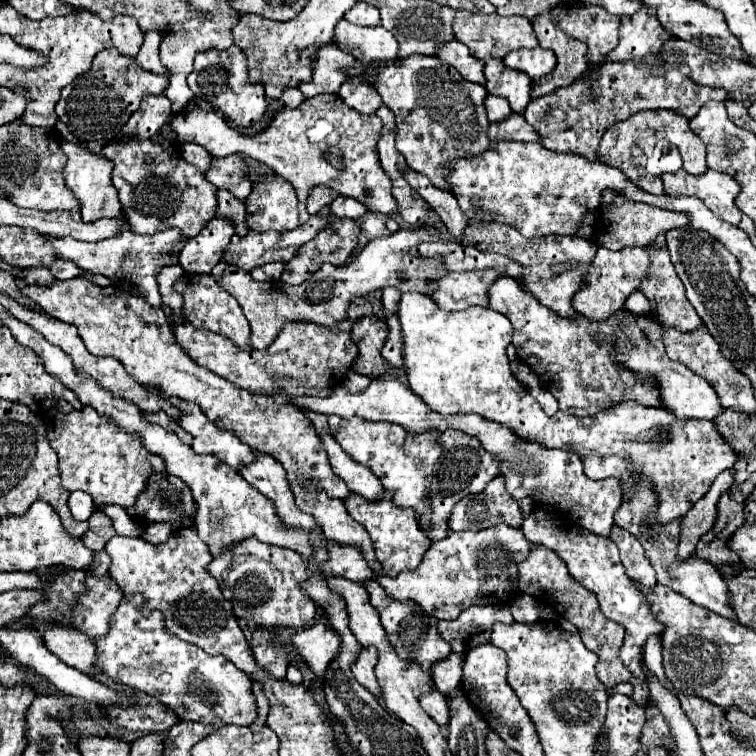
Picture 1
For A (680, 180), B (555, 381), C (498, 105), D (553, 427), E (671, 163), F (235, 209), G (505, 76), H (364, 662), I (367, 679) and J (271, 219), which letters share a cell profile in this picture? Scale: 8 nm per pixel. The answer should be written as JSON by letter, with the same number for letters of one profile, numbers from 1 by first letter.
{"A":1,"B":2,"C":3,"D":4,"E":5,"F":6,"G":7,"H":8,"I":8,"J":9}

